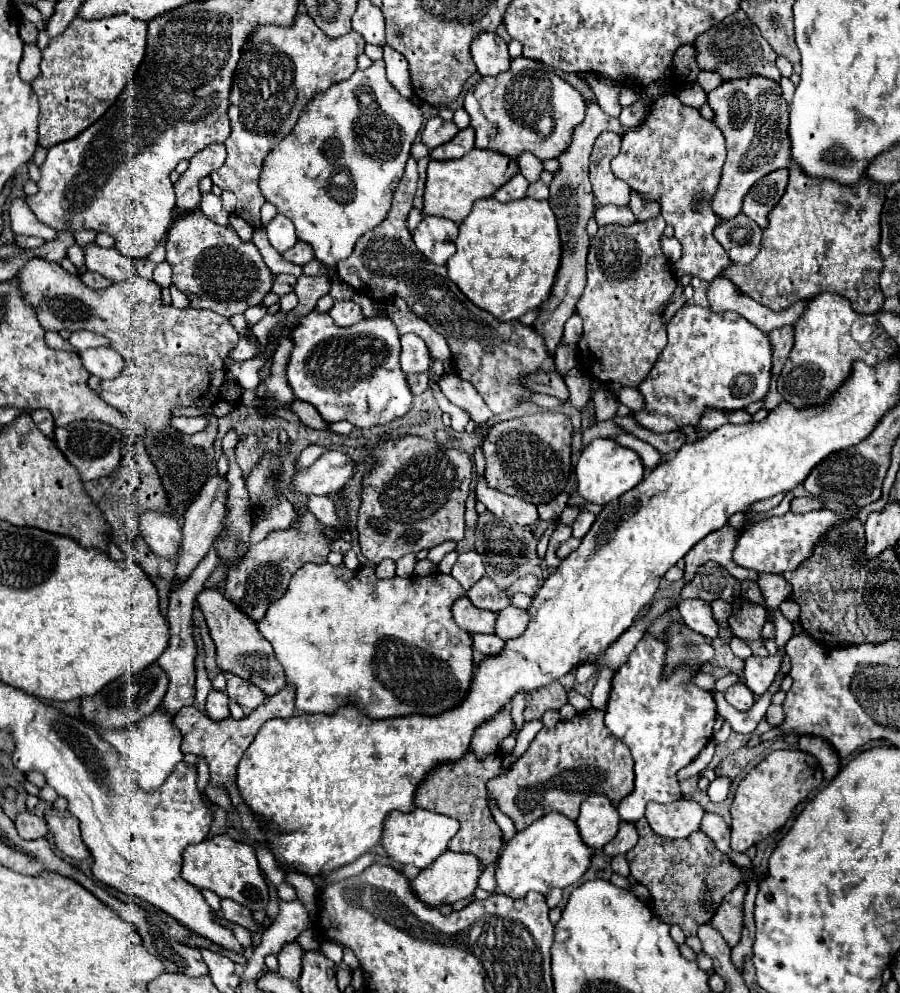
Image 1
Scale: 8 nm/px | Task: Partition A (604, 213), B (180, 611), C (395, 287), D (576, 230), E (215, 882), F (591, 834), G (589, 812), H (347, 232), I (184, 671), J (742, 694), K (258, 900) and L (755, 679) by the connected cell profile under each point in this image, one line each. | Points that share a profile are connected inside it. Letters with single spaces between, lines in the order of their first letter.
A
B I
C
D
E K
F G
H
J
L

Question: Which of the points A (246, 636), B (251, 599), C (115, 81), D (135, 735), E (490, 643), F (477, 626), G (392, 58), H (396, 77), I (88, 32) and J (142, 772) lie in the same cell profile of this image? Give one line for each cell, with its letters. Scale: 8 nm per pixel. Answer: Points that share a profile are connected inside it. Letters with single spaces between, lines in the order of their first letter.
A
B
C I
D J
E
F
G H

